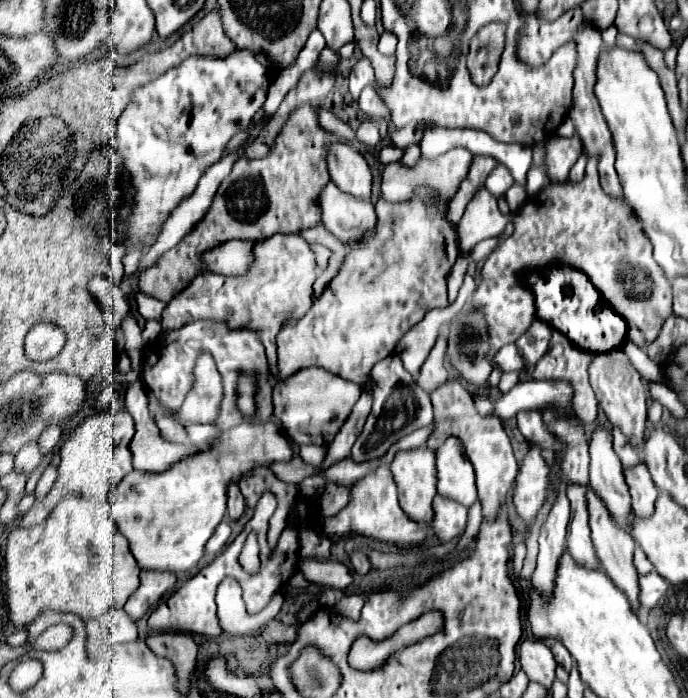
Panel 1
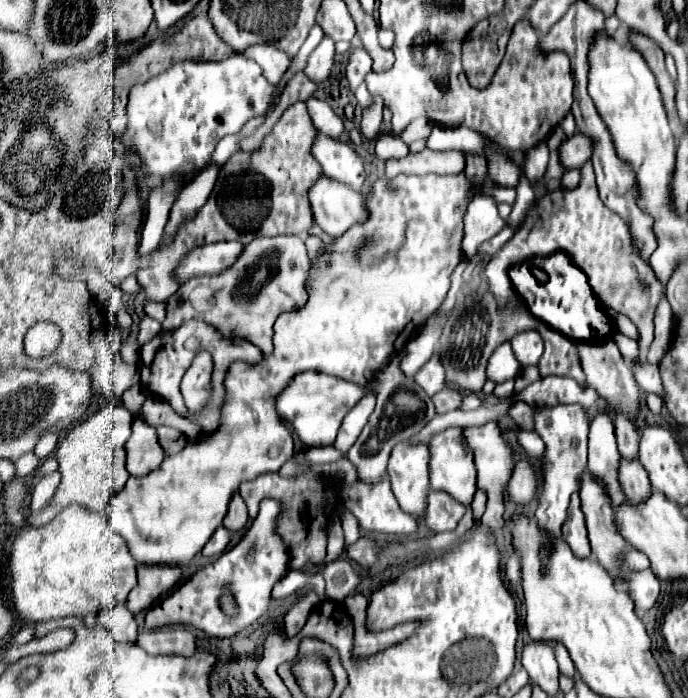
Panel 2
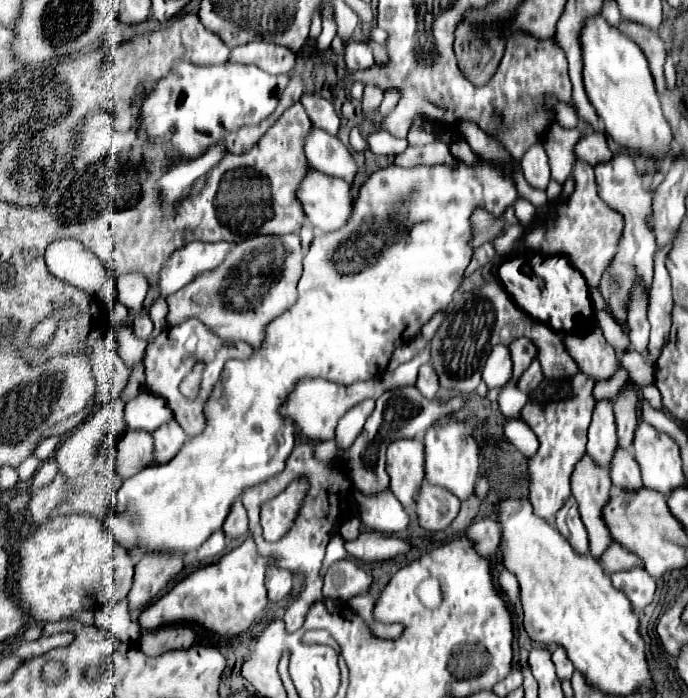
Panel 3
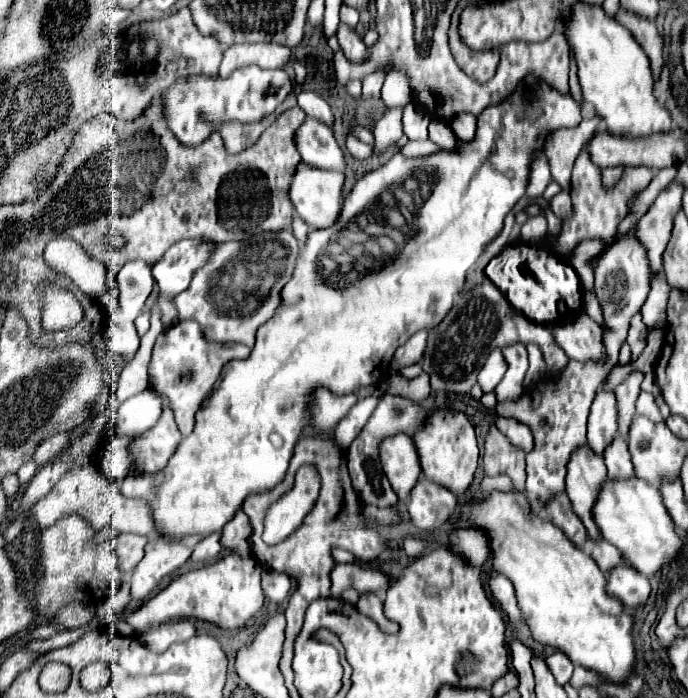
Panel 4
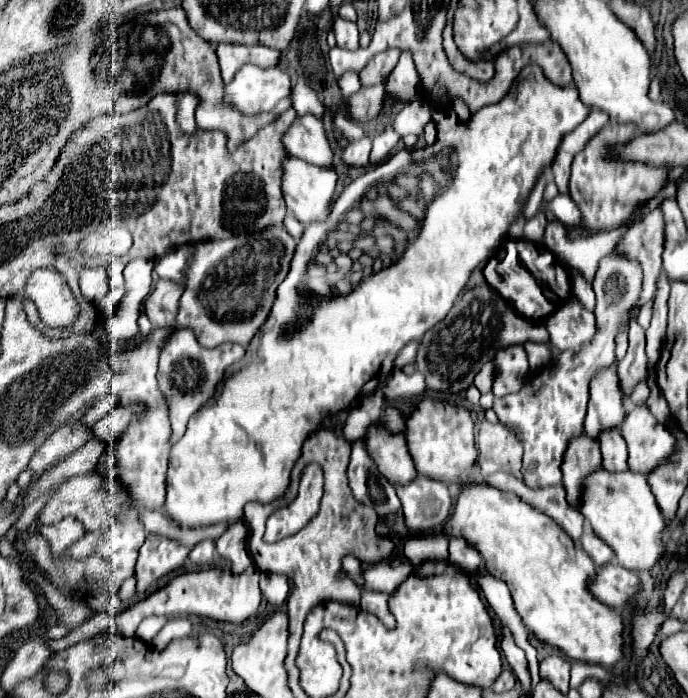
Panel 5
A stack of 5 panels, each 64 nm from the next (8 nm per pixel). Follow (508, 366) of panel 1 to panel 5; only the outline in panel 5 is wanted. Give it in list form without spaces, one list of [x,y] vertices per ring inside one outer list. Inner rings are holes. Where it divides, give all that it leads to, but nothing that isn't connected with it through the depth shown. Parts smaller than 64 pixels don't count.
[[[488,360],[488,362],[482,366],[482,370],[476,374],[474,386],[476,386],[482,394],[486,394],[486,392],[492,390],[492,382],[494,382],[494,360]]]

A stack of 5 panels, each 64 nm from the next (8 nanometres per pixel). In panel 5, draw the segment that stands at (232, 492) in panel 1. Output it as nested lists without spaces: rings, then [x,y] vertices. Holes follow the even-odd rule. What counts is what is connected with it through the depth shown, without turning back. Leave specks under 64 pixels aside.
[[[238,520],[226,528],[226,532],[216,540],[218,554],[230,564],[234,572],[244,572],[252,566],[250,554],[246,552],[246,540],[248,540],[248,528],[244,520]]]

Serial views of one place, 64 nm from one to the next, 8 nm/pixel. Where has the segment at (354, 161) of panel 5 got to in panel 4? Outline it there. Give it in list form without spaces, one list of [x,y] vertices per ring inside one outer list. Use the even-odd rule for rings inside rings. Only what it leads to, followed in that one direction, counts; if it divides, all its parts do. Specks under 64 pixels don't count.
[[[352,134],[348,136],[346,148],[348,148],[348,150],[350,150],[350,154],[352,154],[354,158],[358,158],[358,160],[366,160],[366,158],[372,154],[372,146],[368,146],[368,144],[360,142],[360,140],[358,140],[358,138],[354,138]]]

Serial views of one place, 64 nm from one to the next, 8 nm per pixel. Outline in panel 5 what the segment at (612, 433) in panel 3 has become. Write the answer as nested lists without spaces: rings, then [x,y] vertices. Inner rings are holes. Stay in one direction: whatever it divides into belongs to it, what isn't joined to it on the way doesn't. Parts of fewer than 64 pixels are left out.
[[[616,364],[602,370],[592,380],[586,414],[586,436],[596,442],[604,430],[618,428],[624,420],[624,404],[618,382],[620,378],[616,374]]]

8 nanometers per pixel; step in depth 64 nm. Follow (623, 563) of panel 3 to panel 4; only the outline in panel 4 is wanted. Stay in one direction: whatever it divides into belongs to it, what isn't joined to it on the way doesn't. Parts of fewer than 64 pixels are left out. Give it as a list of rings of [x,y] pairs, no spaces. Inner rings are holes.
[[[588,538],[588,544],[590,544],[590,556],[596,560],[596,564],[600,566],[600,570],[604,574],[610,574],[610,570],[624,564],[624,558],[620,556],[620,550],[616,546],[612,546],[610,542],[606,542],[606,540],[594,542],[594,540]]]

